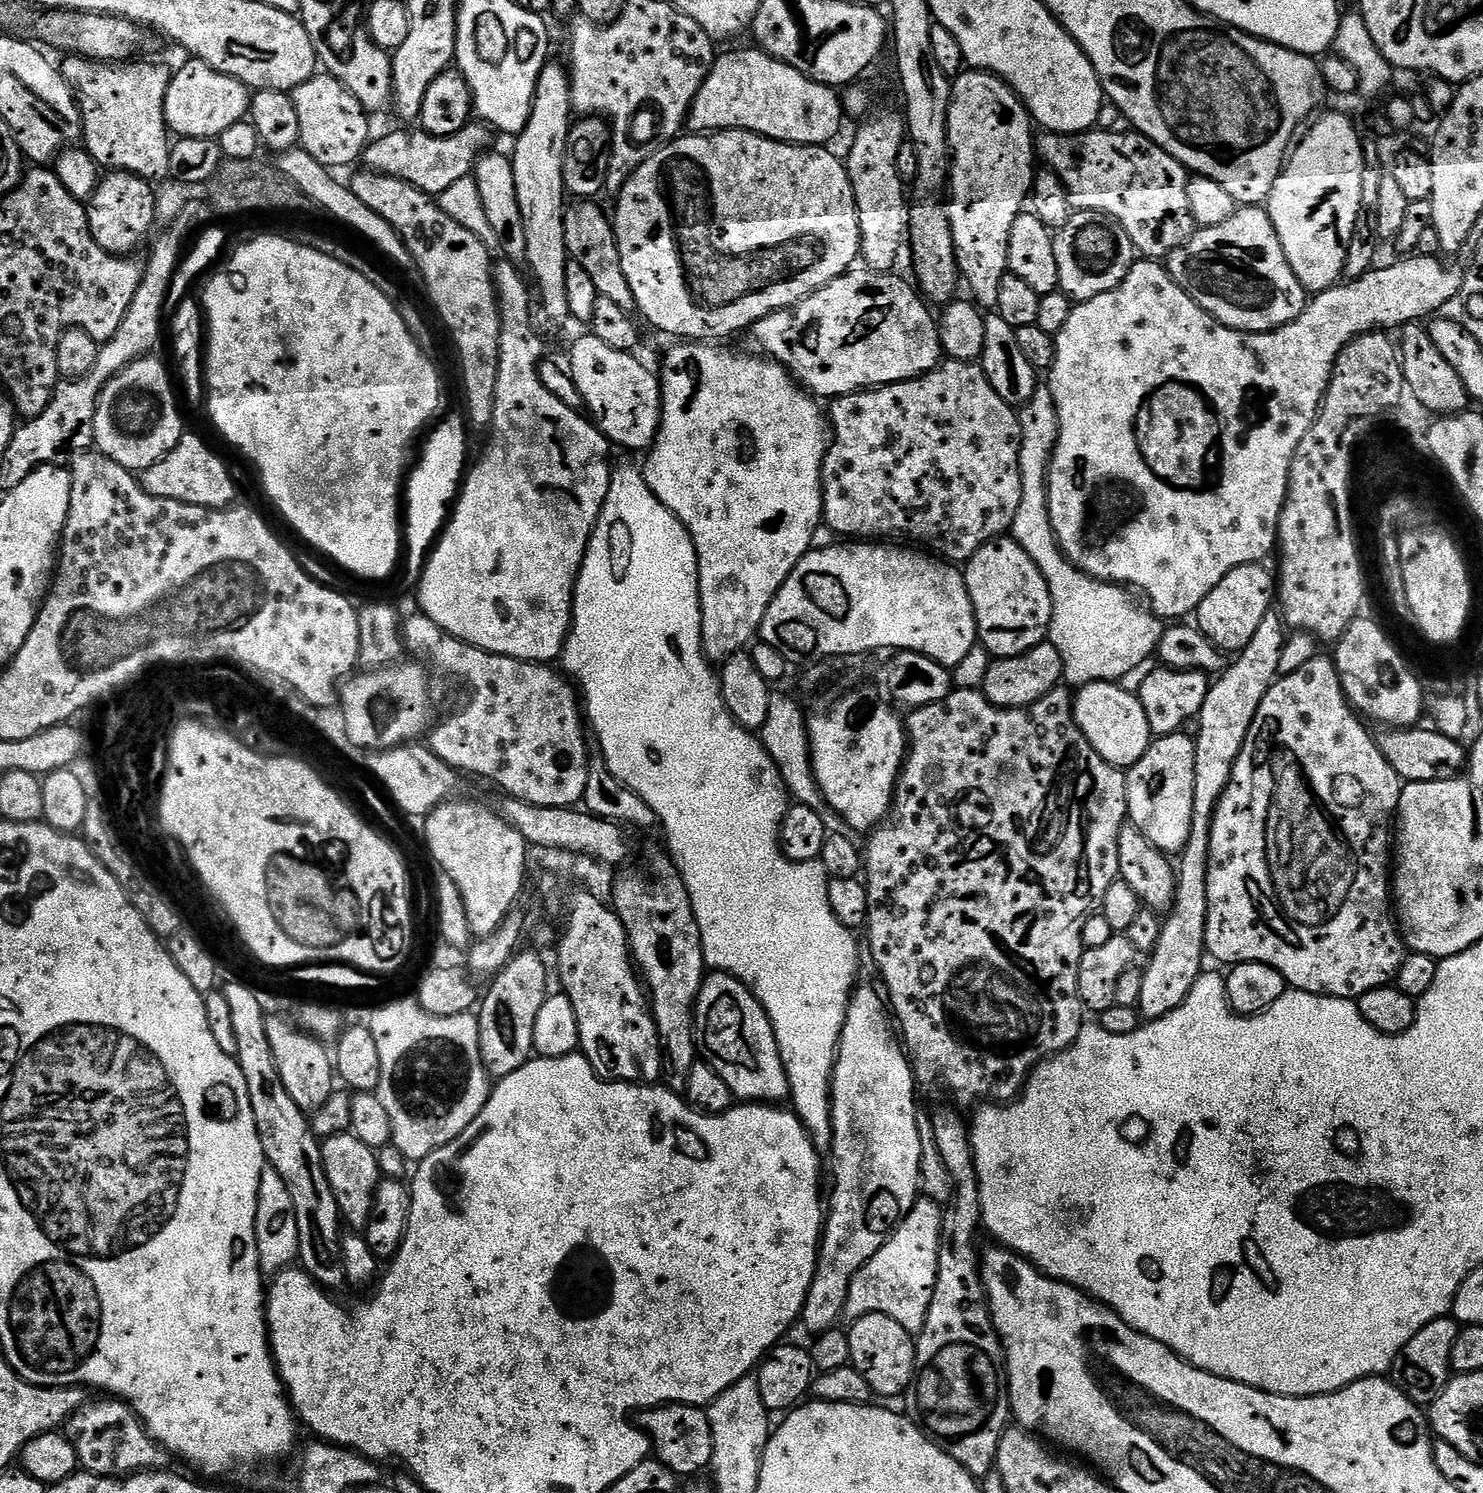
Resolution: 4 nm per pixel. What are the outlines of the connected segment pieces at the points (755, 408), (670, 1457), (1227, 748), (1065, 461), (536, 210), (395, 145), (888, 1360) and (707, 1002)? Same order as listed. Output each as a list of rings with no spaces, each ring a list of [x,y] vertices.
[[[680,342],[680,343],[677,343],[677,345],[678,345],[678,346],[677,346],[677,348],[672,348],[672,349],[670,349],[670,350],[669,350],[669,352],[668,352],[668,357],[666,357],[666,358],[665,358],[665,360],[664,360],[664,376],[663,376],[663,372],[662,372],[662,375],[661,375],[661,376],[660,376],[660,377],[659,377],[659,382],[660,382],[660,431],[659,431],[659,432],[657,432],[657,433],[656,433],[656,443],[655,443],[655,444],[653,444],[653,445],[652,445],[652,447],[651,447],[651,449],[650,449],[650,451],[649,451],[649,452],[648,452],[648,453],[647,453],[647,456],[648,456],[648,455],[649,455],[649,456],[648,456],[648,461],[646,461],[646,462],[645,462],[645,464],[642,464],[642,471],[643,471],[643,473],[644,473],[644,477],[645,477],[645,478],[646,478],[646,482],[647,482],[647,483],[648,483],[648,485],[649,485],[649,486],[650,486],[650,490],[651,490],[651,491],[652,491],[652,492],[653,492],[653,493],[654,493],[654,495],[655,495],[655,496],[656,496],[656,497],[658,497],[658,498],[659,498],[659,500],[660,500],[660,501],[661,501],[661,502],[663,502],[663,503],[664,503],[664,504],[665,504],[665,506],[666,506],[666,507],[667,507],[667,508],[668,508],[668,509],[670,509],[670,511],[672,511],[672,513],[674,513],[674,514],[675,514],[675,515],[676,515],[676,517],[677,517],[677,518],[678,518],[678,519],[680,519],[680,520],[681,520],[681,521],[682,521],[682,522],[683,522],[683,523],[684,523],[684,525],[685,525],[685,526],[686,526],[686,530],[687,530],[687,531],[688,531],[688,533],[689,533],[689,534],[691,534],[691,536],[692,536],[692,541],[693,541],[693,542],[694,542],[694,546],[695,546],[695,547],[696,547],[696,557],[697,557],[697,558],[698,558],[698,574],[699,574],[699,575],[700,575],[700,609],[701,609],[701,610],[702,610],[702,634],[703,634],[703,635],[704,635],[704,654],[705,654],[705,656],[707,656],[707,657],[708,657],[708,659],[709,659],[709,661],[712,661],[712,662],[723,662],[723,661],[725,661],[725,660],[727,660],[727,659],[728,659],[728,657],[729,657],[729,656],[731,656],[731,655],[732,655],[732,653],[733,653],[733,652],[738,652],[738,651],[741,651],[741,650],[744,650],[744,649],[747,649],[747,648],[748,648],[748,647],[749,647],[749,645],[751,645],[751,644],[752,644],[752,643],[753,643],[753,641],[755,641],[755,640],[756,640],[756,639],[757,639],[757,636],[758,636],[758,633],[759,633],[759,631],[760,631],[760,623],[761,623],[761,622],[762,622],[762,618],[763,618],[763,617],[764,617],[764,615],[765,615],[765,614],[766,614],[766,610],[767,610],[767,609],[768,609],[768,607],[769,607],[769,606],[770,606],[770,602],[771,602],[771,601],[772,601],[772,599],[773,599],[773,598],[774,598],[774,594],[778,594],[778,590],[779,590],[779,589],[780,589],[780,588],[781,588],[781,586],[782,586],[782,585],[783,585],[783,584],[784,584],[784,583],[785,583],[785,582],[786,582],[786,578],[787,578],[787,577],[788,577],[788,576],[789,576],[789,574],[791,574],[791,572],[792,572],[792,571],[793,571],[793,570],[794,570],[794,566],[798,566],[798,562],[799,562],[799,561],[800,561],[800,559],[802,559],[802,558],[803,558],[803,557],[804,557],[804,555],[806,555],[806,554],[807,554],[807,553],[808,553],[808,551],[810,551],[810,549],[811,549],[811,547],[812,547],[812,544],[811,544],[811,538],[813,538],[813,537],[814,537],[814,532],[815,532],[815,528],[816,528],[816,527],[818,527],[818,526],[820,526],[820,525],[821,525],[821,524],[822,524],[822,521],[823,521],[823,519],[824,519],[824,483],[823,483],[823,482],[822,482],[822,474],[823,474],[823,473],[824,473],[824,456],[825,456],[825,454],[826,454],[826,453],[827,453],[827,452],[828,452],[828,445],[829,445],[829,443],[830,443],[830,424],[829,424],[829,421],[828,421],[828,420],[827,420],[827,419],[826,419],[826,412],[825,412],[825,409],[824,409],[824,412],[823,412],[823,410],[822,410],[822,409],[820,409],[820,408],[819,408],[819,406],[818,406],[818,405],[816,405],[816,404],[819,404],[819,403],[818,403],[818,400],[817,400],[817,397],[815,397],[815,396],[813,396],[813,395],[811,395],[811,394],[809,394],[809,393],[808,393],[808,392],[807,392],[807,391],[805,391],[805,389],[804,389],[804,388],[803,388],[803,387],[801,387],[801,385],[800,385],[800,384],[799,384],[799,383],[798,383],[798,381],[797,381],[797,379],[796,379],[796,377],[795,377],[795,376],[793,376],[793,375],[792,375],[792,373],[791,373],[791,372],[789,372],[789,371],[788,371],[788,369],[787,369],[787,368],[784,368],[784,367],[782,367],[782,366],[781,366],[781,364],[779,364],[779,363],[778,363],[778,362],[777,362],[777,361],[776,361],[776,360],[773,360],[773,359],[771,359],[771,358],[765,358],[765,357],[764,357],[764,356],[763,356],[763,355],[760,355],[760,354],[755,354],[755,355],[756,355],[756,356],[747,356],[747,354],[746,354],[746,353],[744,353],[744,352],[735,352],[735,350],[734,350],[734,349],[732,349],[732,348],[724,348],[724,347],[728,347],[728,346],[721,346],[721,345],[720,345],[720,344],[719,344],[719,343],[716,343],[716,342]]]
[[[661,1404],[659,1408],[650,1408],[639,1413],[639,1427],[652,1441],[652,1452],[655,1459],[667,1466],[677,1477],[692,1476],[709,1467],[712,1462],[712,1431],[708,1421],[708,1413],[703,1407],[695,1404]]]
[[[1276,610],[1268,612],[1266,618],[1262,618],[1254,638],[1250,638],[1248,645],[1233,659],[1236,661],[1233,664],[1231,661],[1209,683],[1206,702],[1202,702],[1194,731],[1194,814],[1190,818],[1190,838],[1178,856],[1176,897],[1160,925],[1158,946],[1150,953],[1149,960],[1152,961],[1142,968],[1144,976],[1138,1011],[1145,1021],[1162,1018],[1182,1006],[1201,974],[1200,963],[1206,960],[1204,935],[1208,921],[1206,874],[1210,858],[1210,830],[1218,802],[1232,777],[1234,762],[1246,742],[1250,722],[1254,722],[1254,714],[1258,714],[1262,698],[1266,698],[1270,686],[1281,675],[1284,632],[1286,625],[1283,615]]]
[[[1412,254],[1400,259],[1404,260],[1389,268],[1373,267],[1359,280],[1341,282],[1325,292],[1315,293],[1298,318],[1272,332],[1239,332],[1227,328],[1202,306],[1198,306],[1198,302],[1194,302],[1194,298],[1190,298],[1190,294],[1186,294],[1178,282],[1174,282],[1163,263],[1152,258],[1137,259],[1124,281],[1114,290],[1098,294],[1098,298],[1079,301],[1073,307],[1066,326],[1062,326],[1055,336],[1056,357],[1050,369],[1050,387],[1054,406],[1058,410],[1060,436],[1048,465],[1048,513],[1056,540],[1068,561],[1095,580],[1127,586],[1137,593],[1145,592],[1148,595],[1147,607],[1165,622],[1191,617],[1202,598],[1206,598],[1206,594],[1210,594],[1210,590],[1214,590],[1214,586],[1218,586],[1218,582],[1222,582],[1230,570],[1267,561],[1267,556],[1274,552],[1278,544],[1280,515],[1284,513],[1284,502],[1288,498],[1292,459],[1302,438],[1306,438],[1310,426],[1314,426],[1340,351],[1355,336],[1365,332],[1392,328],[1400,330],[1405,324],[1427,321],[1439,313],[1436,312],[1439,308],[1446,307],[1455,296],[1457,299],[1461,295],[1464,272],[1447,268],[1440,256]]]
[[[549,62],[538,78],[532,113],[526,126],[515,137],[516,149],[510,152],[510,159],[514,166],[514,187],[518,189],[518,206],[522,210],[522,226],[526,226],[526,268],[529,268],[530,276],[532,271],[531,279],[539,303],[540,300],[544,303],[544,312],[552,320],[564,320],[568,316],[570,257],[566,250],[566,193],[562,162],[566,154],[566,138],[573,123],[568,69],[563,63]]]
[[[470,122],[462,130],[458,130],[458,134],[449,136],[435,136],[423,130],[415,131],[388,132],[377,140],[375,137],[362,153],[363,167],[378,172],[381,176],[398,178],[422,190],[427,196],[439,198],[454,182],[472,176],[477,160],[490,148],[489,129],[480,122]]]
[[[866,1314],[861,1320],[851,1321],[847,1334],[850,1342],[851,1367],[856,1368],[858,1374],[866,1378],[866,1382],[870,1382],[872,1391],[877,1397],[896,1395],[899,1397],[908,1391],[908,1387],[912,1384],[912,1375],[916,1372],[916,1341],[913,1333],[898,1326],[898,1322],[894,1322],[894,1318],[886,1314]]]
[[[713,971],[705,975],[704,984],[696,998],[696,1046],[702,1059],[718,1070],[722,1082],[730,1086],[737,1101],[780,1102],[783,1096],[785,1099],[789,1095],[786,1070],[770,1018],[751,990],[741,980],[735,980],[729,972]]]

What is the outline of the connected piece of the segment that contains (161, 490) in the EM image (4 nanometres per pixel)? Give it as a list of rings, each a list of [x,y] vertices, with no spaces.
[[[181,436],[174,450],[167,452],[154,466],[139,473],[138,479],[148,494],[158,498],[170,498],[203,508],[230,508],[237,503],[236,484],[223,458],[211,452],[207,442],[200,436]]]

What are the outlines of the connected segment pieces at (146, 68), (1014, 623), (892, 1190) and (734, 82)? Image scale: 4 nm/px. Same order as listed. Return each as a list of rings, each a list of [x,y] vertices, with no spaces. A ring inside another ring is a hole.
[[[75,54],[69,55],[67,59],[65,64],[59,65],[59,69],[80,105],[82,144],[101,169],[129,172],[149,182],[156,182],[159,176],[167,177],[172,149],[168,126],[164,123],[164,99],[172,81],[173,69],[164,64],[97,62]]]
[[[1014,539],[989,540],[966,561],[964,581],[974,606],[979,643],[993,657],[1017,656],[1045,643],[1052,599],[1042,570]]]
[[[862,984],[853,991],[836,1050],[836,1064],[832,1067],[832,1205],[829,1203],[826,1208],[814,1278],[799,1318],[799,1323],[805,1324],[812,1334],[837,1327],[854,1274],[882,1250],[922,1192],[920,1163],[924,1160],[924,1140],[920,1137],[920,1116],[916,1113],[918,1080],[894,1031],[894,1020],[885,997],[881,993],[879,996],[870,985]]]
[[[755,46],[744,48],[741,52],[728,52],[717,55],[716,60],[712,64],[710,74],[706,78],[706,82],[698,90],[698,94],[692,99],[692,108],[688,112],[686,121],[687,127],[696,134],[711,134],[729,128],[745,128],[747,132],[756,132],[759,136],[769,136],[771,140],[781,140],[784,144],[814,144],[817,146],[828,146],[833,142],[832,139],[840,132],[840,123],[846,120],[846,113],[841,97],[838,95],[837,89],[828,87],[827,84],[819,84],[810,78],[806,78],[806,74],[802,74],[798,70],[794,70],[794,66],[783,64],[781,60],[776,60],[773,56],[766,55]]]

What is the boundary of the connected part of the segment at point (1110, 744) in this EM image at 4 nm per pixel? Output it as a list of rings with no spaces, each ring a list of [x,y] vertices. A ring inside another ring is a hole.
[[[1099,680],[1083,685],[1075,693],[1072,709],[1078,726],[1090,742],[1090,746],[1094,746],[1096,753],[1107,764],[1113,764],[1118,769],[1127,770],[1134,767],[1144,757],[1154,739],[1150,722],[1146,722],[1146,710],[1139,695],[1120,688],[1119,683]]]

